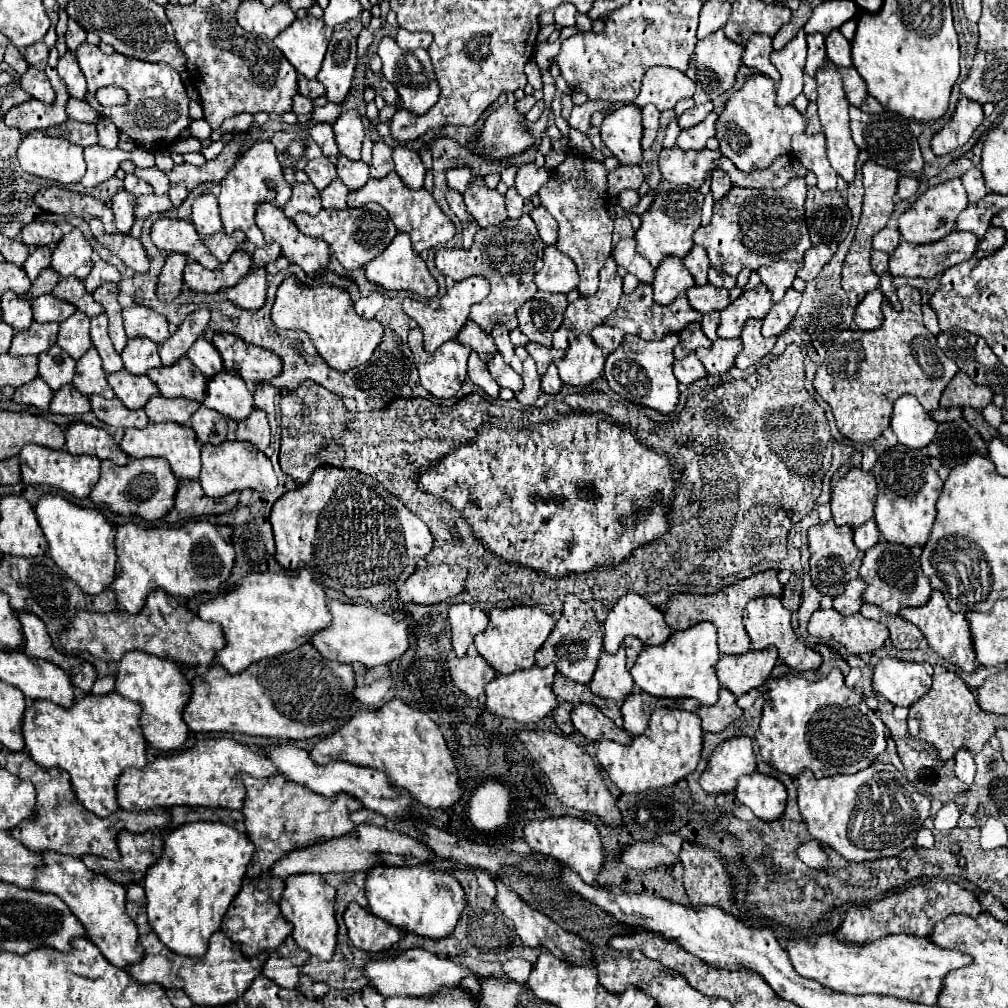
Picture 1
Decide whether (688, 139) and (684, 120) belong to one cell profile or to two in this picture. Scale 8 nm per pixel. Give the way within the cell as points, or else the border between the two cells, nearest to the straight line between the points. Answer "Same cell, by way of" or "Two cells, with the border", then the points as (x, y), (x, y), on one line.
Two cells, with the border (682, 130), (692, 128), (692, 126), (696, 126), (696, 124), (702, 122), (704, 118), (708, 117), (708, 114), (711, 114), (715, 110)

